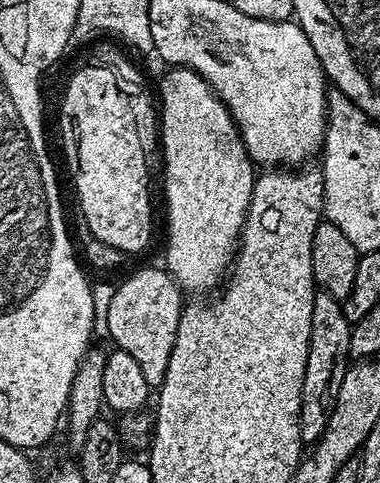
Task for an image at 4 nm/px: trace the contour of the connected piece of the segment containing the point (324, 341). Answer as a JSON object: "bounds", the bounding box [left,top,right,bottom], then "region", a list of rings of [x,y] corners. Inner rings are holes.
{"bounds":[299,290,352,446],"region":[[[327,290],[316,291],[313,302],[309,358],[303,383],[303,405],[299,411],[299,435],[307,446],[314,445],[322,437],[324,429],[331,421],[337,394],[341,390],[341,382],[347,373],[351,356],[352,321],[345,318],[342,303],[323,291]]]}

